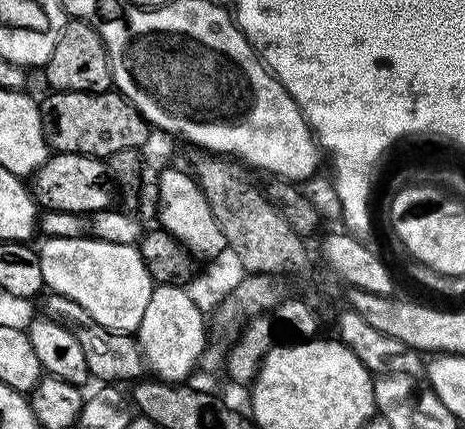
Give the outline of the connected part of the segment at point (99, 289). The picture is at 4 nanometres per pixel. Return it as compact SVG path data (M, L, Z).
M92 236L48 238L39 246L43 280L52 293L62 294L87 312L103 328L118 330L125 338L135 336L150 304L155 279L123 244L102 242Z

